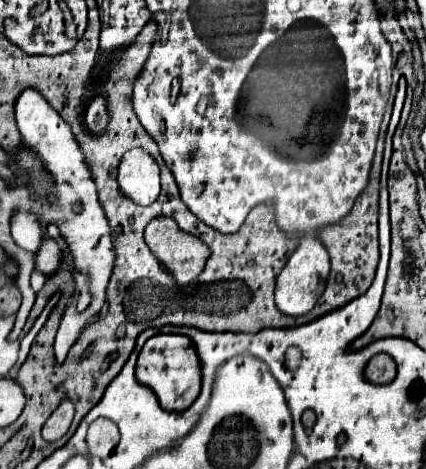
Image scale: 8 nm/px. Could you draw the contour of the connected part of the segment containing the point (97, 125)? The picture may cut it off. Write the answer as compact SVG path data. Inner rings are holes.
M94 94L88 100L88 110L86 110L84 122L94 134L102 134L108 128L110 116L108 116L108 96L106 94Z

